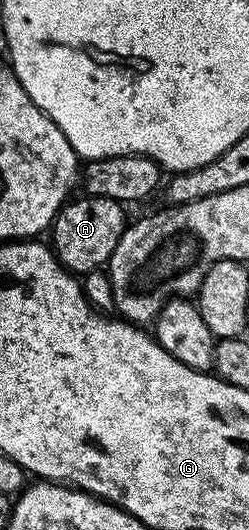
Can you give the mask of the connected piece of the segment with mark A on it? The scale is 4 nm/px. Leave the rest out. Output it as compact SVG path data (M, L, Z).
M81 195L78 201L73 199L62 205L51 226L51 245L61 264L74 275L86 275L108 266L127 224L125 209L122 202L110 197L88 195Z

